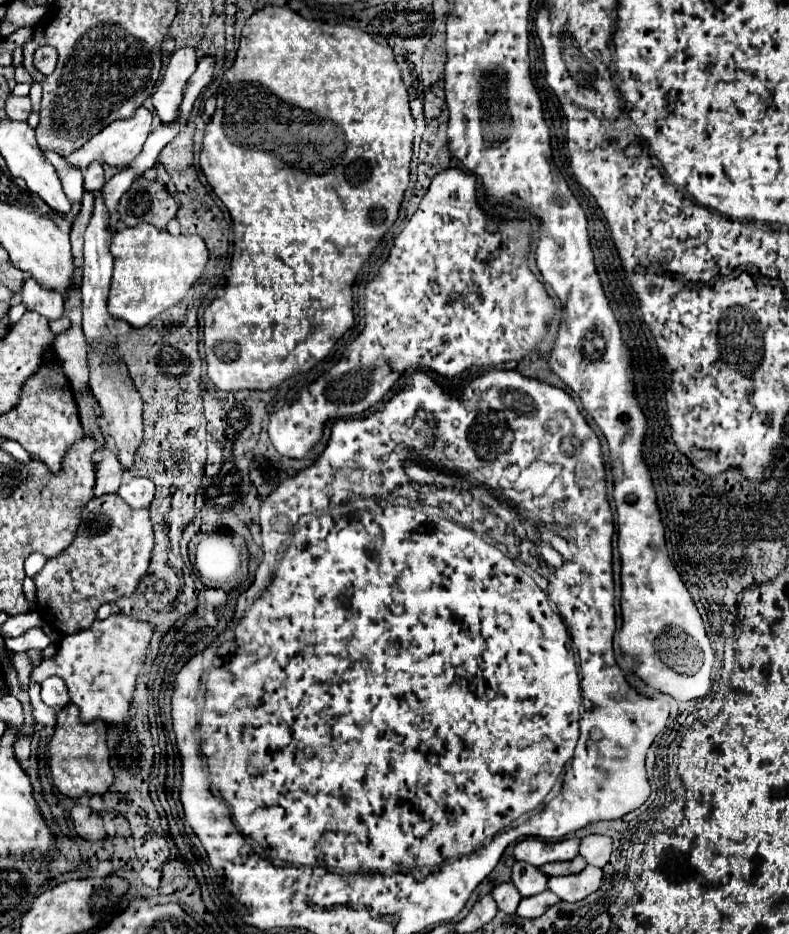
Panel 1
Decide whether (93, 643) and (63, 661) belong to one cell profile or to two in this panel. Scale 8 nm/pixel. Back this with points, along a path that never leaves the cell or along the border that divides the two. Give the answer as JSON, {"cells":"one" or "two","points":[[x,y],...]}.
{"cells":"one","points":[[74,642]]}

